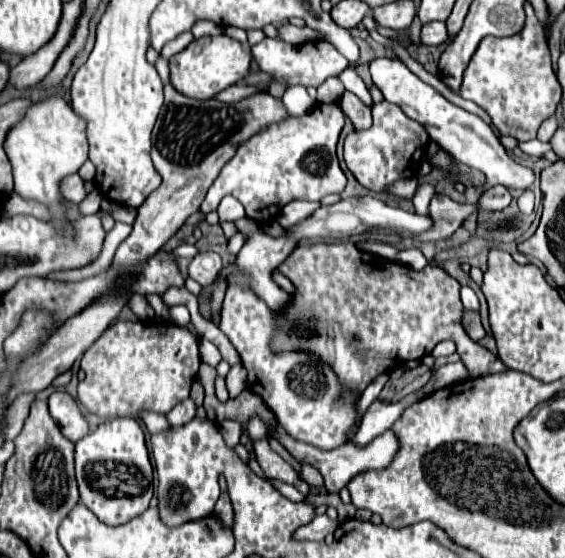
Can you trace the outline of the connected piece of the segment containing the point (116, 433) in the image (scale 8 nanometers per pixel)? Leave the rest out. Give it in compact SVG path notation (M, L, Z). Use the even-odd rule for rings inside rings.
M114 418L76 442L76 480L80 502L108 526L120 526L142 514L152 500L152 464L144 432L136 420Z

